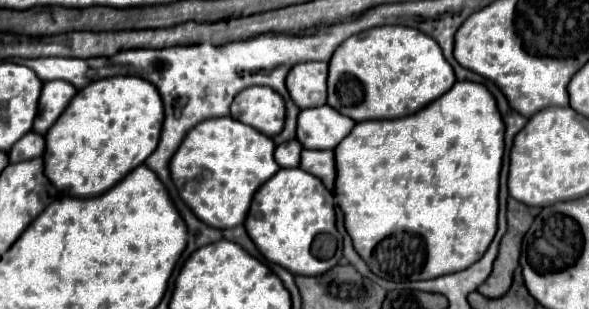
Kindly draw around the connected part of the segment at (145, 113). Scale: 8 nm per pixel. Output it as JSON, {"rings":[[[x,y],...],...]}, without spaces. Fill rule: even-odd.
{"rings":[[[111,76],[95,80],[75,94],[71,106],[59,116],[59,122],[45,134],[45,174],[55,182],[57,190],[67,196],[99,196],[123,180],[135,166],[143,164],[147,156],[157,148],[165,108],[159,90],[137,76]]]}

